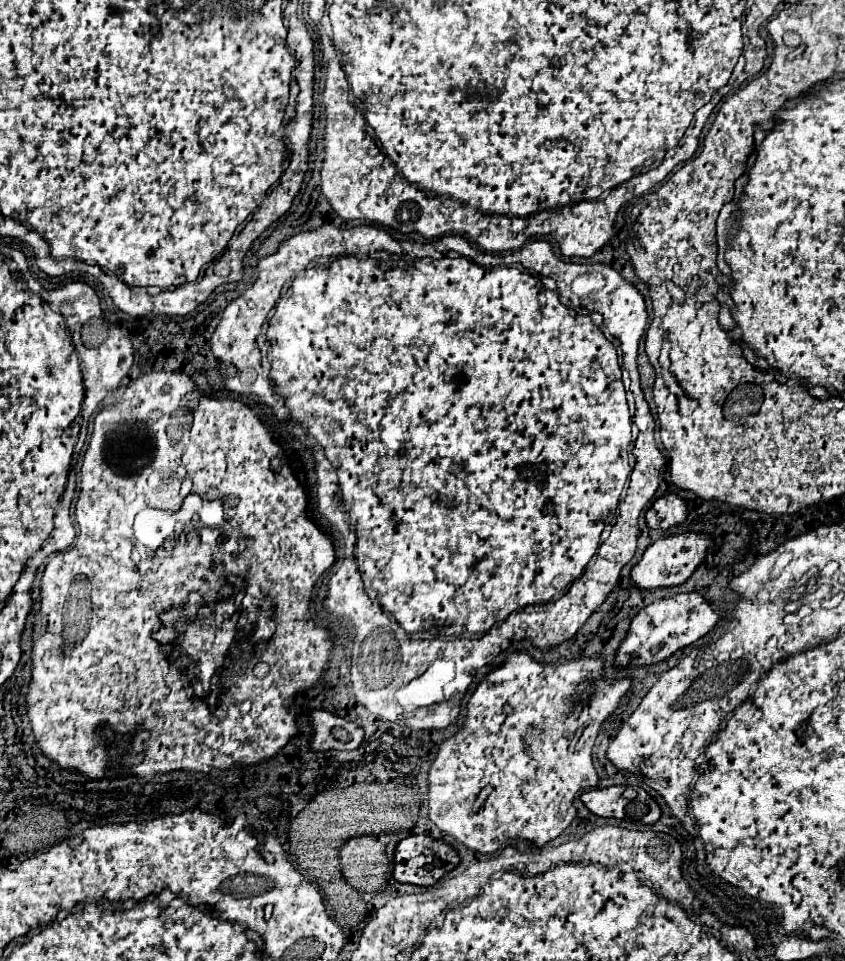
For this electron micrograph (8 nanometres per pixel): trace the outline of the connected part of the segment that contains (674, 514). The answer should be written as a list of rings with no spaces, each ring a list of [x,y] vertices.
[[[677,494],[661,496],[645,514],[645,524],[651,530],[669,530],[687,518],[687,504]]]

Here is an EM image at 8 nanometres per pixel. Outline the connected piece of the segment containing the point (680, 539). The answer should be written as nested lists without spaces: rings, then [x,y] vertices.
[[[679,534],[679,536],[657,540],[647,548],[641,562],[633,566],[631,570],[633,586],[639,590],[657,590],[657,588],[671,588],[683,584],[693,574],[693,570],[701,564],[711,544],[713,540],[707,534]]]

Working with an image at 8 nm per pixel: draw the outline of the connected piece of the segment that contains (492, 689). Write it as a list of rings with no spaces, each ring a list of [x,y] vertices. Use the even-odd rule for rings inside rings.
[[[511,652],[503,666],[485,676],[485,680],[491,682],[481,682],[479,694],[471,696],[463,730],[439,746],[439,754],[429,770],[431,822],[441,832],[451,834],[466,847],[481,854],[493,854],[511,840],[525,840],[535,844],[535,848],[541,848],[549,840],[557,838],[575,818],[575,796],[585,788],[597,786],[599,778],[593,768],[592,748],[603,720],[615,710],[631,686],[629,677],[617,679],[613,684],[602,682],[599,678],[599,660],[591,664],[571,660],[563,666],[549,666],[535,662],[527,652]],[[593,680],[598,680],[595,697],[589,705],[580,706],[585,704],[583,684]],[[503,760],[509,760],[504,771],[512,773],[491,777],[503,770]]]

